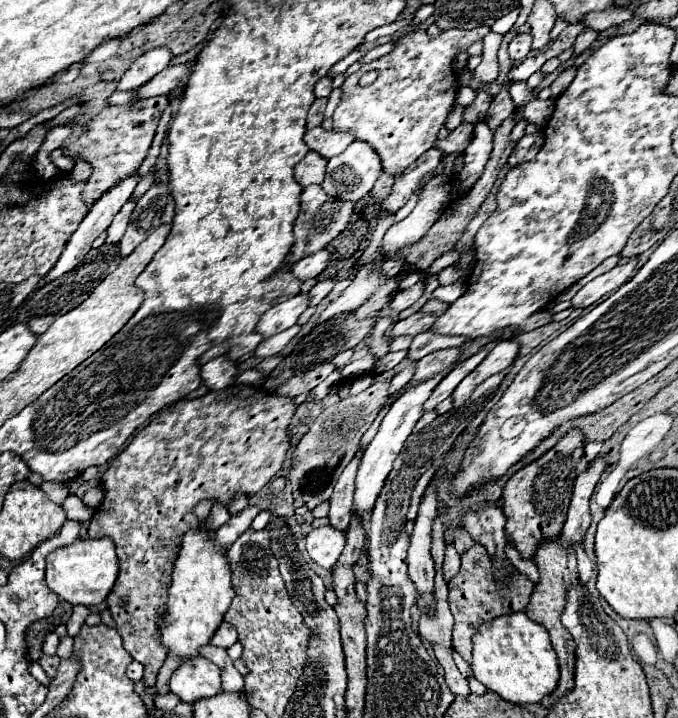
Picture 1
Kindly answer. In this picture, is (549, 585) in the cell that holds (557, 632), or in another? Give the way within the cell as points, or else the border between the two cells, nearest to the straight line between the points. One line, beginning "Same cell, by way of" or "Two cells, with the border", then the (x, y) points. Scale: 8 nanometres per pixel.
Same cell, by way of (553, 618)

